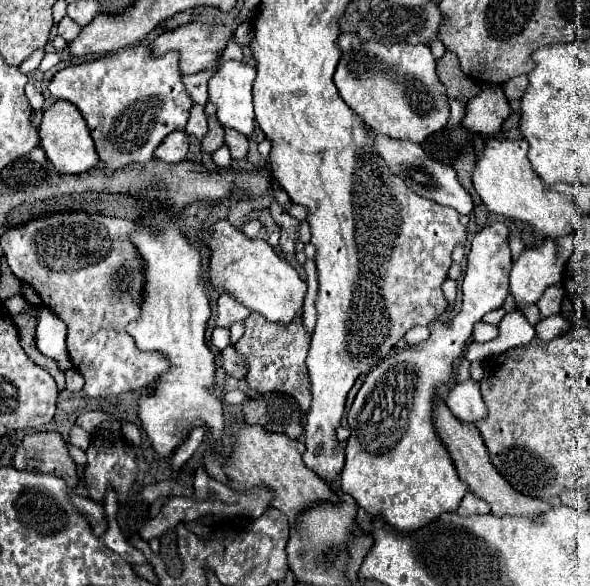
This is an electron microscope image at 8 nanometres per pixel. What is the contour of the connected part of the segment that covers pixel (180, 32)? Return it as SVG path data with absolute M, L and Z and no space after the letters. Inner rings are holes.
M193 21L173 31L161 33L151 43L151 47L155 55L163 55L171 49L179 49L181 51L181 61L179 61L181 71L183 75L191 75L191 73L211 69L217 57L225 51L225 45L229 39L231 39L229 27Z

